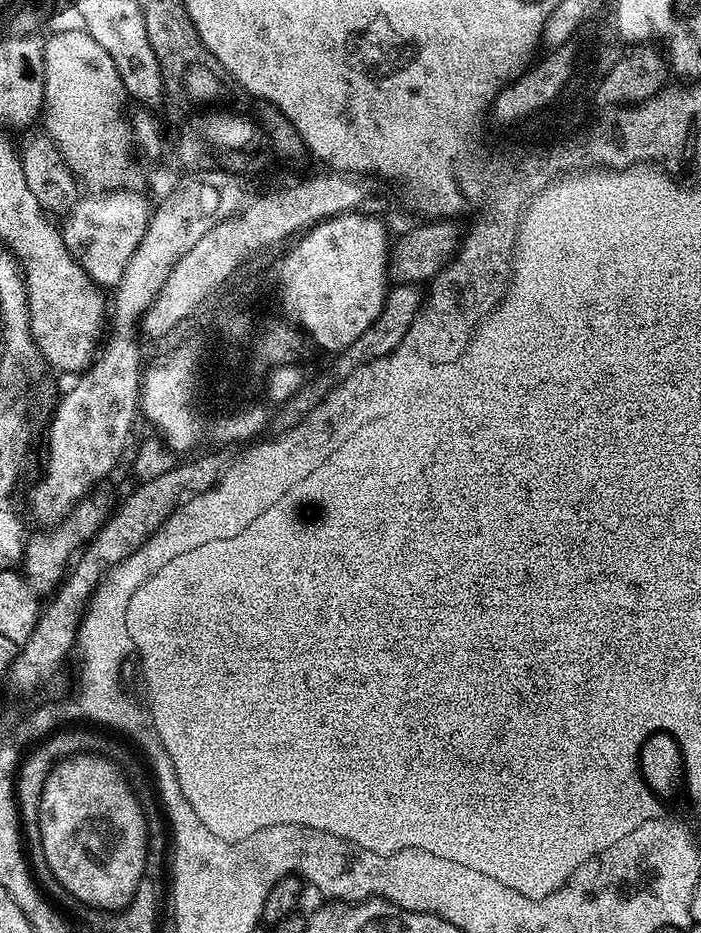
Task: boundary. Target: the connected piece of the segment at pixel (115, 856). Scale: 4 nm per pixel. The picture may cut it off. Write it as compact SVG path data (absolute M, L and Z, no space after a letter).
M77 752L53 766L42 786L40 833L42 850L54 878L58 878L61 886L80 904L89 904L111 914L119 913L132 901L138 890L138 882L145 879L148 827L144 821L144 811L140 809L140 799L132 791L129 777L107 756Z

